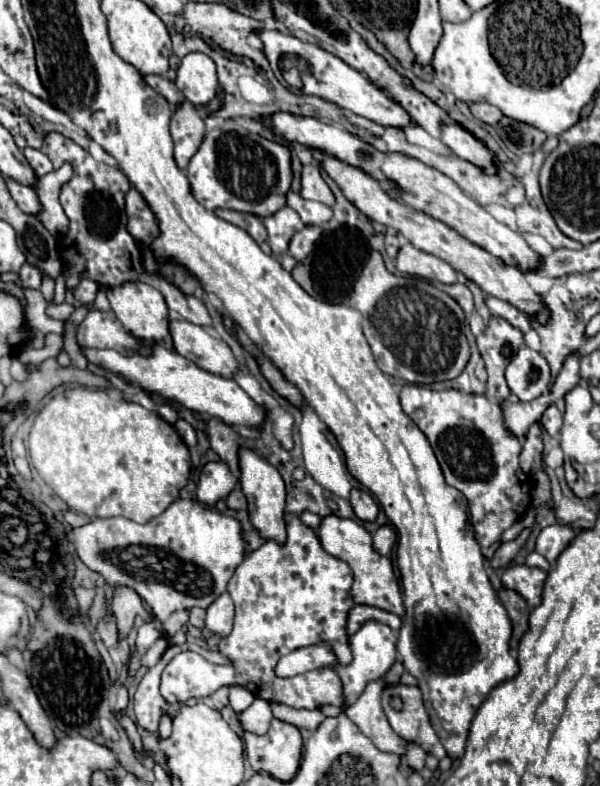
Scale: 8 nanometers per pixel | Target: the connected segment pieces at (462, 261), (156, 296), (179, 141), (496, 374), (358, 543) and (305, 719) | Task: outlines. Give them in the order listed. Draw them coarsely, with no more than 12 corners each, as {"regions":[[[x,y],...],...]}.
{"regions":[[[309,148],[345,198],[485,294],[541,324],[543,298],[519,268],[395,200],[361,168]],[[145,282],[107,290],[125,330],[141,340],[169,336],[169,310]],[[183,100],[171,136],[185,170],[205,136],[205,118]],[[493,316],[477,338],[487,366],[487,396],[507,398],[505,368],[523,332]],[[323,518],[323,548],[351,566],[355,604],[405,618],[391,558],[355,520]],[[271,704],[277,720],[315,732],[325,720],[321,710],[295,710]]]}

